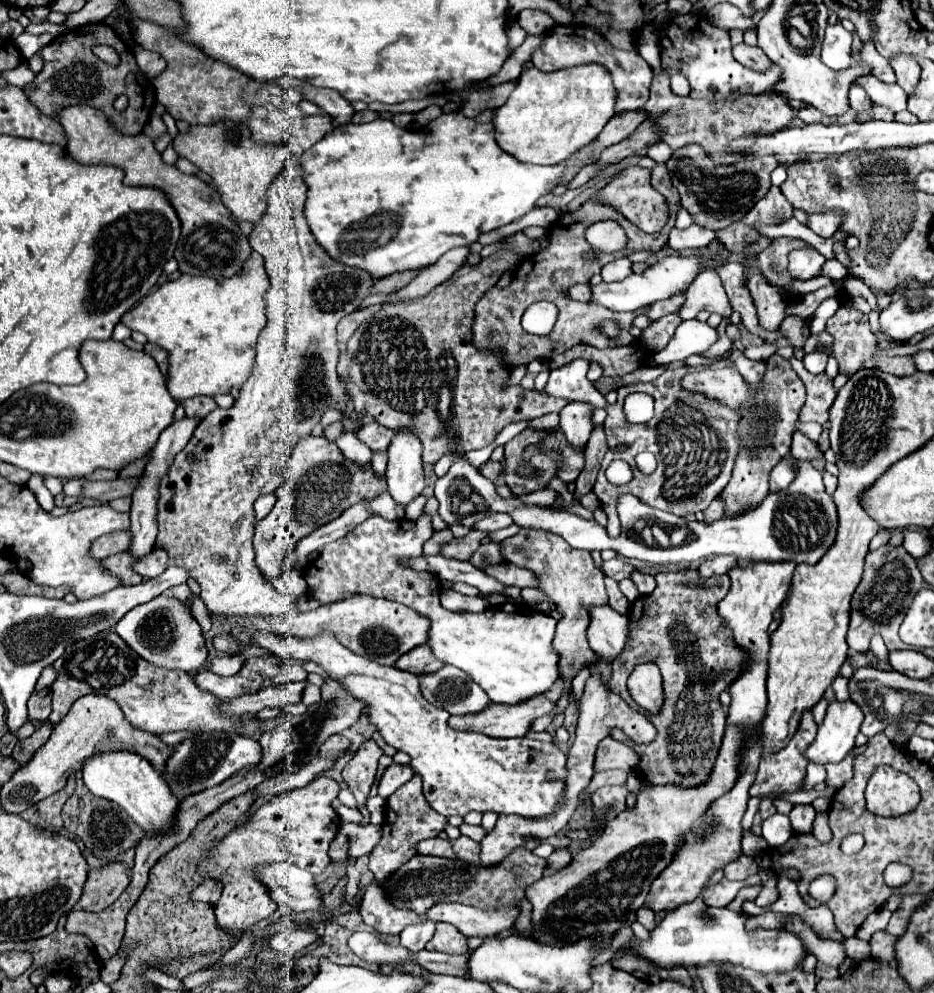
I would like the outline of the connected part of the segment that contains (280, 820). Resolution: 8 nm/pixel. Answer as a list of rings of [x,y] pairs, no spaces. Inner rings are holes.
[[[319,775],[301,789],[289,789],[265,805],[261,805],[241,827],[233,829],[223,841],[215,843],[211,857],[201,863],[201,871],[223,883],[221,899],[215,903],[217,925],[225,931],[243,931],[267,919],[277,909],[269,896],[269,889],[255,875],[255,867],[265,863],[289,861],[313,875],[325,873],[331,865],[329,843],[339,831],[339,815],[333,811],[331,801],[339,795],[341,787],[335,779]]]

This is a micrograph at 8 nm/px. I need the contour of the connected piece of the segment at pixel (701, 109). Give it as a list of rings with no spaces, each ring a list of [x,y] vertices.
[[[663,67],[659,73],[653,75],[651,97],[645,103],[645,111],[649,113],[651,119],[659,119],[659,125],[665,131],[663,141],[672,150],[691,143],[699,143],[705,147],[709,159],[719,165],[731,165],[749,157],[743,153],[729,153],[727,149],[723,149],[729,147],[731,141],[741,139],[745,135],[765,135],[765,133],[781,131],[789,127],[797,115],[797,111],[789,105],[789,99],[773,89],[757,95],[737,97],[737,101],[695,101],[691,97],[679,97],[671,91],[669,73]]]

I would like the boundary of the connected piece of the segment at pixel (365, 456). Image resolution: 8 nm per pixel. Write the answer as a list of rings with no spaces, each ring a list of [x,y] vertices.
[[[361,423],[353,429],[353,431],[349,431],[349,433],[341,433],[341,437],[337,439],[337,447],[341,449],[341,453],[343,453],[343,457],[345,459],[349,459],[349,461],[353,461],[355,465],[359,465],[359,467],[369,467],[371,465],[371,449],[369,447],[365,447],[357,437],[355,437],[355,431],[361,427]]]

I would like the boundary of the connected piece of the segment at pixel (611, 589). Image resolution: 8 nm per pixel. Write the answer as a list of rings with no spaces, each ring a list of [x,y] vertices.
[[[605,577],[605,587],[607,587],[607,593],[609,593],[609,607],[615,609],[615,611],[619,611],[621,615],[627,615],[627,611],[629,611],[629,601],[627,601],[627,597],[619,591],[619,585],[617,585],[613,579]]]

